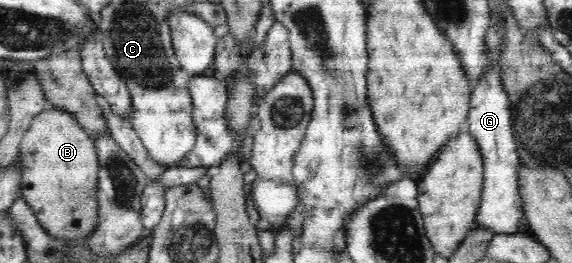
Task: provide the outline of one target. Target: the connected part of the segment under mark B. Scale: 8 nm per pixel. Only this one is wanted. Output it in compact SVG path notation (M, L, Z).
M51 107L39 112L25 131L17 164L20 167L21 198L35 211L40 224L60 239L86 242L98 221L95 188L97 154L94 140L70 111Z

